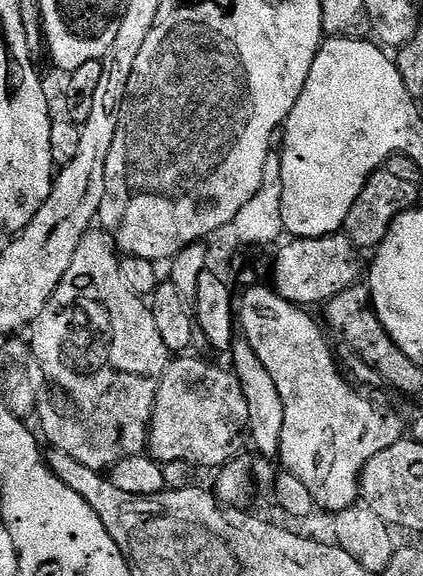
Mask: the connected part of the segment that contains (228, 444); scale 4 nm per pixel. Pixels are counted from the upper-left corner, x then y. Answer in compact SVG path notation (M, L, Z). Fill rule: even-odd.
M192 354L169 363L152 411L147 451L153 460L163 465L190 462L200 470L219 470L237 455L240 435L243 437L248 431L248 407L236 373L224 368L195 360Z

